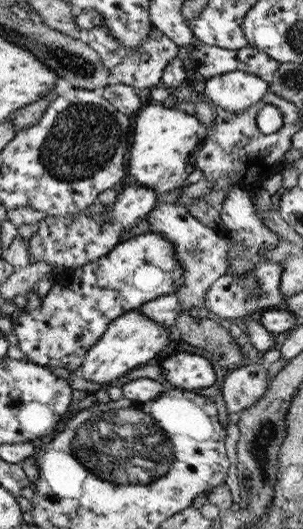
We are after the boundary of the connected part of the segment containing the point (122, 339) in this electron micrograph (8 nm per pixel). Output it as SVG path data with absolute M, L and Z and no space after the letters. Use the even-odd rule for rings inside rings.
M139 309L131 310L115 318L109 323L102 338L86 353L84 362L76 374L87 381L104 385L117 384L120 377L126 376L132 370L144 367L147 362L158 357L158 354L177 339L175 328L167 329L154 319L142 314Z

